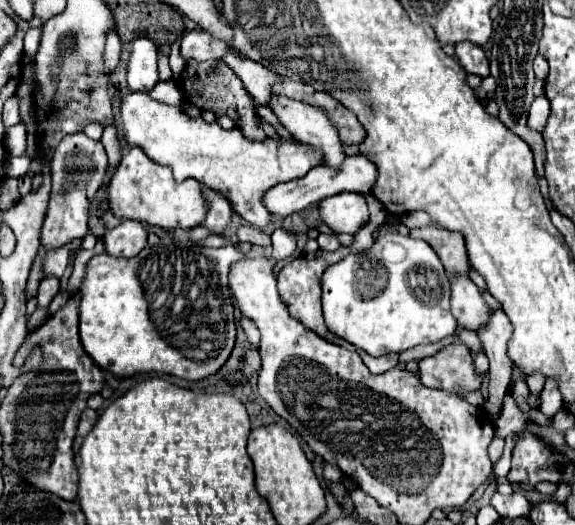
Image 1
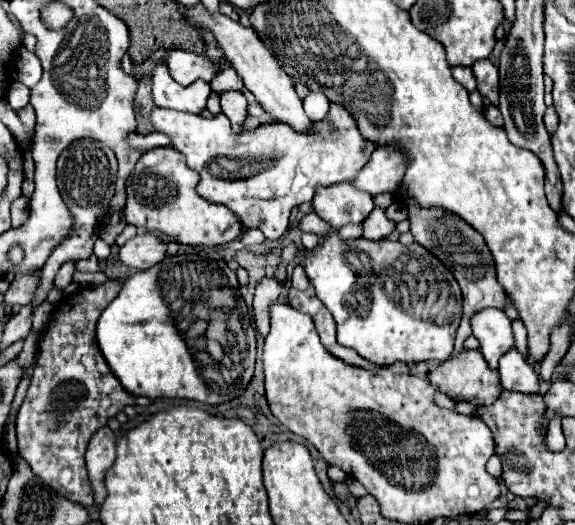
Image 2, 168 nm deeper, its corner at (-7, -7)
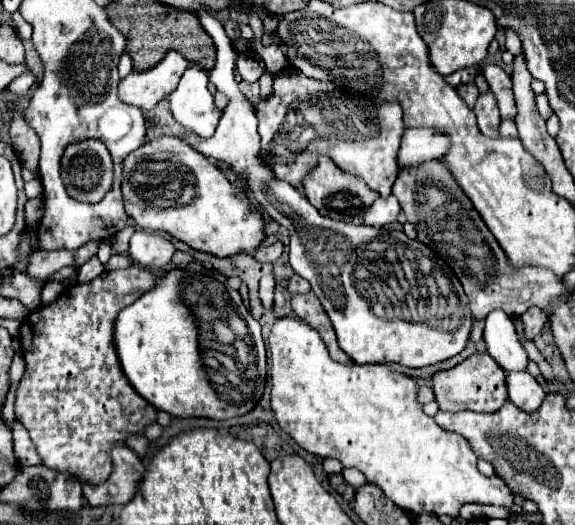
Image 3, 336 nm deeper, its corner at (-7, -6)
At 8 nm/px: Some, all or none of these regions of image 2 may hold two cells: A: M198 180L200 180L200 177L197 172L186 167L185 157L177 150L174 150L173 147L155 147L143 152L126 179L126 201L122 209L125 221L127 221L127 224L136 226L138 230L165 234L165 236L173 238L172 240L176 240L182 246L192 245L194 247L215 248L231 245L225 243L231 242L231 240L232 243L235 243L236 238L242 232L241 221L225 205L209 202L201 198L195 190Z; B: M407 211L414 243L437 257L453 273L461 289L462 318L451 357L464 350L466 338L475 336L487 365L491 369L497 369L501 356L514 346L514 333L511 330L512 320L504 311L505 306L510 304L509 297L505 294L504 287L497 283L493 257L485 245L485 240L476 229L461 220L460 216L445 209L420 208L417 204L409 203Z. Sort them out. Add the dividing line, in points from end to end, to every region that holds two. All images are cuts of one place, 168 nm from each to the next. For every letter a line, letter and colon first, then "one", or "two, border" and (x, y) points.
A: one
B: two, border (503, 309), (490, 306), (477, 311), (469, 319), (472, 335)

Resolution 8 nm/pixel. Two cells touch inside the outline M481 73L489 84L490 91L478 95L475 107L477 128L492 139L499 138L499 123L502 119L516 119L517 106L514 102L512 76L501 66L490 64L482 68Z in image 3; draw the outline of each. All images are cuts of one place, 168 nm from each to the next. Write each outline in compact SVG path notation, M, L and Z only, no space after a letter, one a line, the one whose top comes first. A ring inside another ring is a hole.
M495 64L486 65L480 71L489 84L491 92L495 95L500 109L500 117L516 119L517 106L514 102L512 76L508 75L501 66Z
M487 91L478 95L475 107L472 109L476 116L477 128L492 139L499 138L500 109L493 92Z

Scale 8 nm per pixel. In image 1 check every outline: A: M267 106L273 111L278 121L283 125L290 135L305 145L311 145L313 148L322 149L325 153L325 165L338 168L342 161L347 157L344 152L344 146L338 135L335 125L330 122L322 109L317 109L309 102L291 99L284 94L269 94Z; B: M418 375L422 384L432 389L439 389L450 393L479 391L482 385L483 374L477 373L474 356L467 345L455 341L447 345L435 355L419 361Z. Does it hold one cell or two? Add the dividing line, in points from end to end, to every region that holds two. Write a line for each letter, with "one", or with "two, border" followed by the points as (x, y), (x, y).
A: one
B: one

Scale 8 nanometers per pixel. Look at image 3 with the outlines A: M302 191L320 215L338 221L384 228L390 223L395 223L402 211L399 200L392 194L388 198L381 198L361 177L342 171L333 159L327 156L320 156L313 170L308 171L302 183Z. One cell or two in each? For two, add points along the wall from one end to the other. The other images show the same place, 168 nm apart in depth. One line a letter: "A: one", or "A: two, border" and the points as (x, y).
A: two, border (379, 195), (365, 211), (364, 223)

